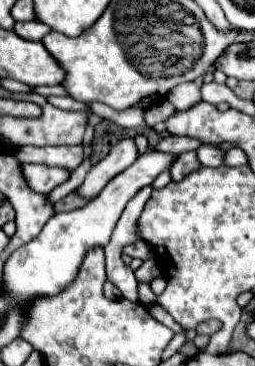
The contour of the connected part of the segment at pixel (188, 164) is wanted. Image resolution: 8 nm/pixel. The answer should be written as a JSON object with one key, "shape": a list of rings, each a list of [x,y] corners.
{"shape":[[[188,151],[188,153],[178,155],[174,167],[170,169],[170,175],[172,175],[172,179],[180,181],[180,179],[184,179],[188,173],[192,173],[196,169],[200,169],[200,161],[196,157],[196,151]]]}

